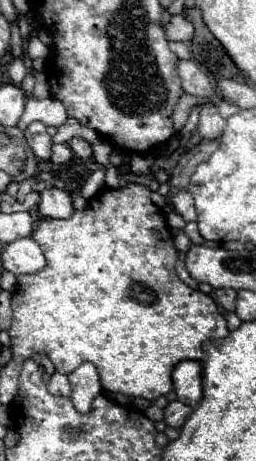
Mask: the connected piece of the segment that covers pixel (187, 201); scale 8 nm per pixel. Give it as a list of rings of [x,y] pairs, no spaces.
[[[181,190],[173,196],[173,206],[187,222],[197,220],[197,212],[195,212],[195,206],[193,206],[193,196],[187,190]]]

